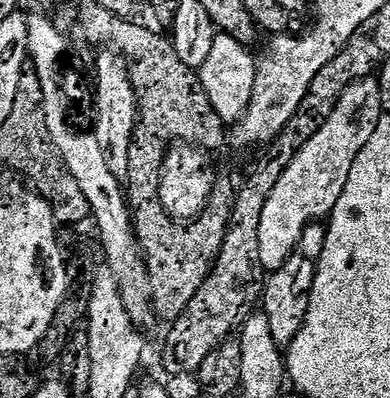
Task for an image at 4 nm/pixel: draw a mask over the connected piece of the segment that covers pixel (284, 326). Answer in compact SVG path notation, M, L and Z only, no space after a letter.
M323 224L308 225L306 231L302 231L302 239L298 239L290 259L286 259L286 263L278 271L267 274L262 298L262 314L269 321L274 343L281 349L287 348L297 337L302 323L305 322L306 311L309 310L309 297L316 278L316 268L326 247L327 234L328 230Z

